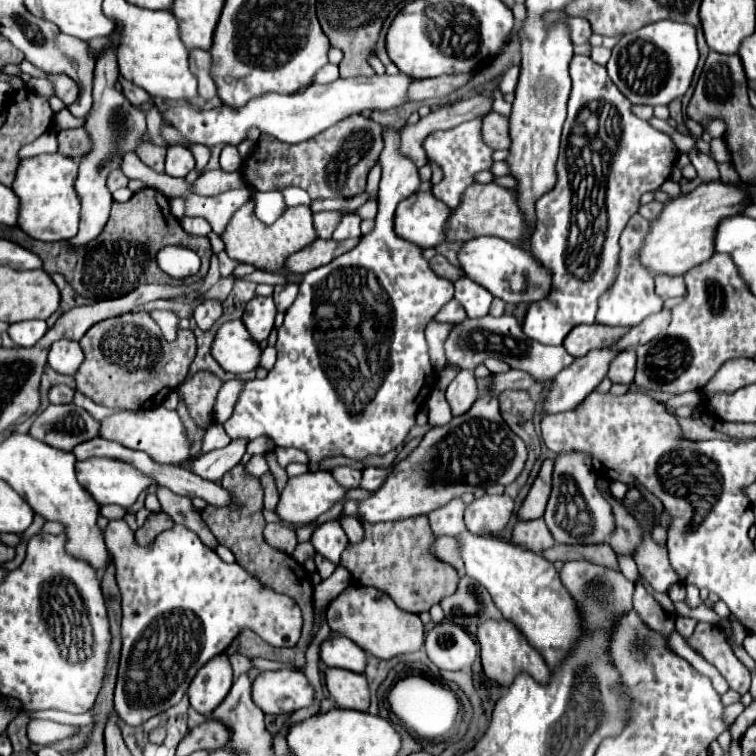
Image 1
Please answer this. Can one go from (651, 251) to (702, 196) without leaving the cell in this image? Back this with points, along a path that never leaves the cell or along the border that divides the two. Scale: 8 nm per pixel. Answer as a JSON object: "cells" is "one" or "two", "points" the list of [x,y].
{"cells":"one","points":[[697,218]]}

